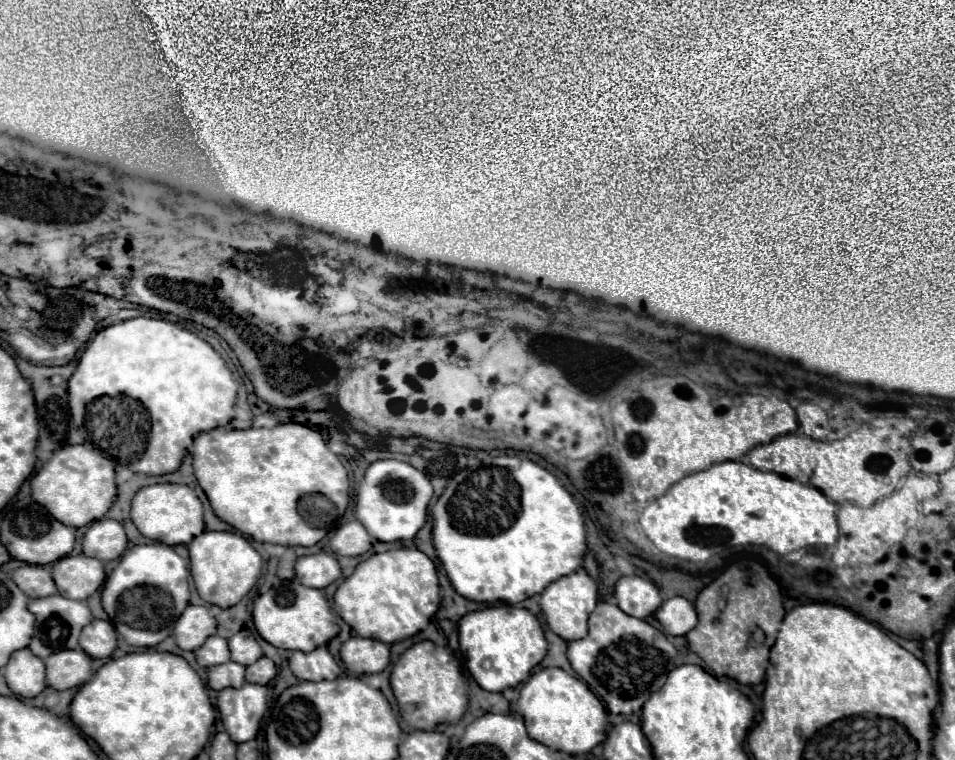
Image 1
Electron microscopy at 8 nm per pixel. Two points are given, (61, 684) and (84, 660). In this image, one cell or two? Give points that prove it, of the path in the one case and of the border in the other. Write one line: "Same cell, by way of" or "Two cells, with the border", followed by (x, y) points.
Same cell, by way of (65, 682)

